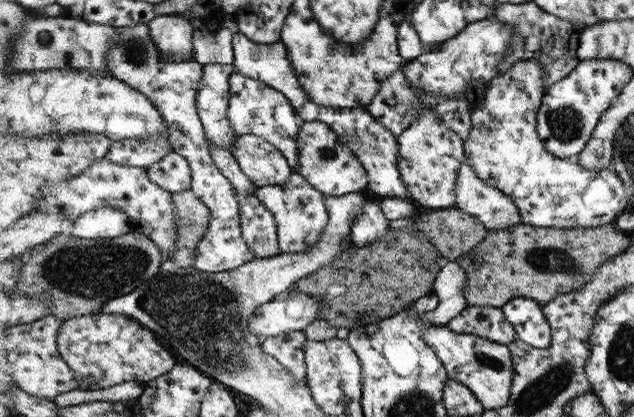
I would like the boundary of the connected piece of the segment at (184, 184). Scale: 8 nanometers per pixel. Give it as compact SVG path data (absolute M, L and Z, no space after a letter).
M174 151L164 160L149 166L148 171L153 181L173 194L192 189L192 162L181 153Z

